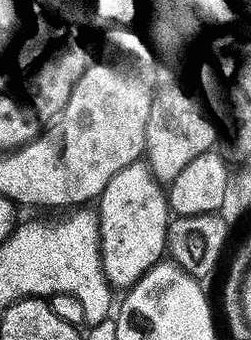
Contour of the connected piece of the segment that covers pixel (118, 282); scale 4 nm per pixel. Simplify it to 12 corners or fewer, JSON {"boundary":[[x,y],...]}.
{"boundary":[[147,162],[98,200],[101,267],[133,287],[165,258],[168,196]]}

